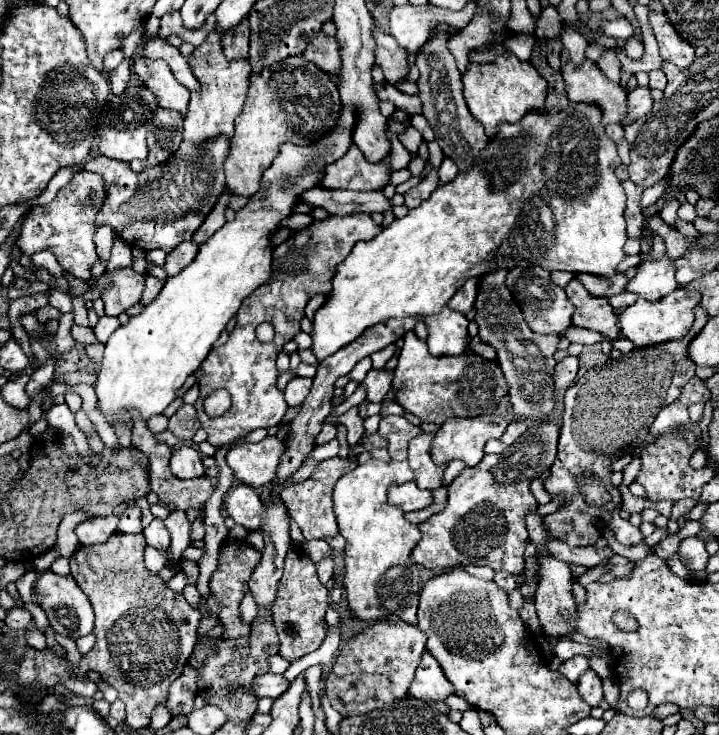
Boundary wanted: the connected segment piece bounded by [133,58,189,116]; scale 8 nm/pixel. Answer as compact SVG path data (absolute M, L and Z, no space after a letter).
M137 58L133 62L135 74L145 82L145 86L155 92L155 98L159 100L161 108L171 108L187 114L189 104L189 90L181 86L175 76L171 74L169 66L163 60L149 60L149 58Z

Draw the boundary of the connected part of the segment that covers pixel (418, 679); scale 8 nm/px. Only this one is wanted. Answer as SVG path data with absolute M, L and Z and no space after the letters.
M423 652L423 660L417 668L415 680L411 682L409 694L419 698L419 700L425 700L425 702L429 702L429 700L441 702L447 696L455 694L453 684L445 678L443 668L439 666L439 662L429 652Z

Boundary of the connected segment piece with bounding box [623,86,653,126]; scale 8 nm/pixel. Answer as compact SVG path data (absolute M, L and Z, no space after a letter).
M637 86L633 92L629 92L629 112L623 118L623 126L635 122L637 118L645 116L653 108L653 98L651 98L651 88L641 88Z

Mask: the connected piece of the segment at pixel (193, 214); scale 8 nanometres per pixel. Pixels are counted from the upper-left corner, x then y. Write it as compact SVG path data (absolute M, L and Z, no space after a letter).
M217 136L211 144L203 144L203 148L195 148L195 144L187 144L187 140L183 140L171 160L145 168L143 172L133 172L127 162L105 156L87 160L83 168L99 172L105 182L107 196L99 210L101 222L109 224L129 246L143 250L161 248L169 254L177 244L191 240L193 232L203 224L211 210L205 198L213 198L215 206L219 196L227 192L225 160L229 156L229 148L231 144L227 136Z

